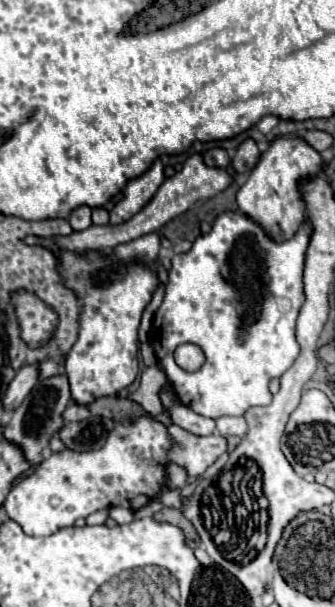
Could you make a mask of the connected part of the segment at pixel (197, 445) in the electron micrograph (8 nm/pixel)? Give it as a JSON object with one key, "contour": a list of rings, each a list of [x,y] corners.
{"contour":[[[182,430],[182,456],[168,454],[168,462],[186,468],[190,478],[198,478],[206,472],[206,468],[226,452],[226,438],[212,434],[212,436],[196,436]]]}

